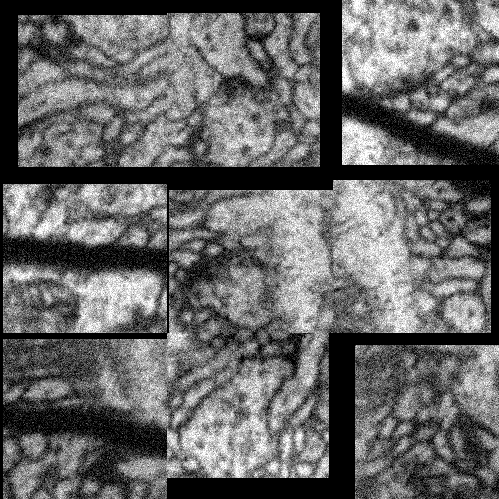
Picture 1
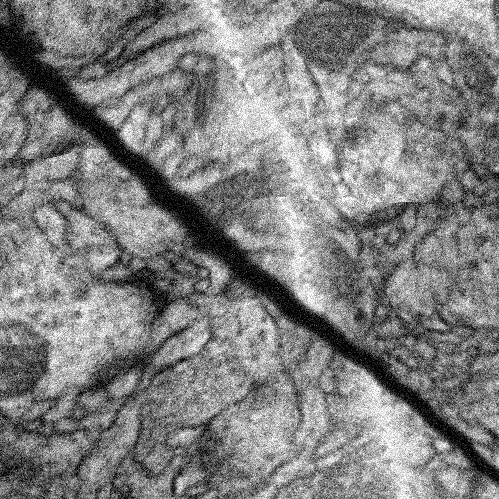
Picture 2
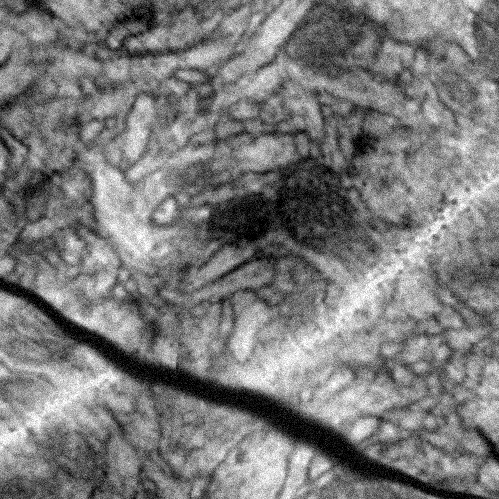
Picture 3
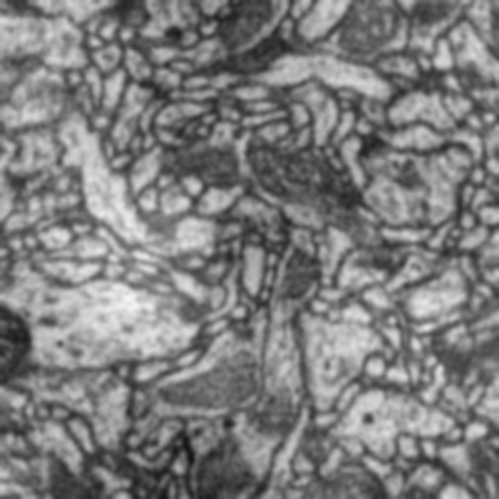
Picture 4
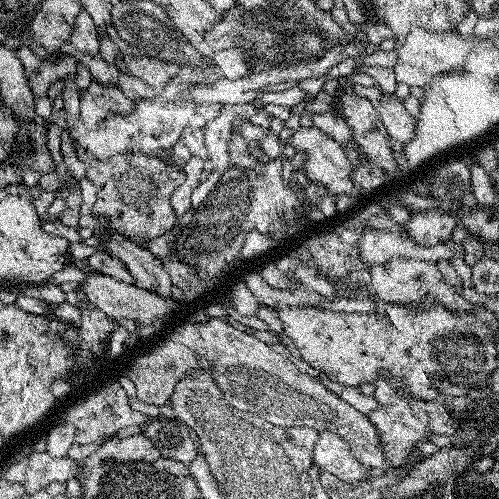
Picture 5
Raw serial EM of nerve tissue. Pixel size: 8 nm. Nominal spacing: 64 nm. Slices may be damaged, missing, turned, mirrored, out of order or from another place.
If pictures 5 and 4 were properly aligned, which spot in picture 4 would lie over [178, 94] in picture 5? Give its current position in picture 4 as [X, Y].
[359, 76]

